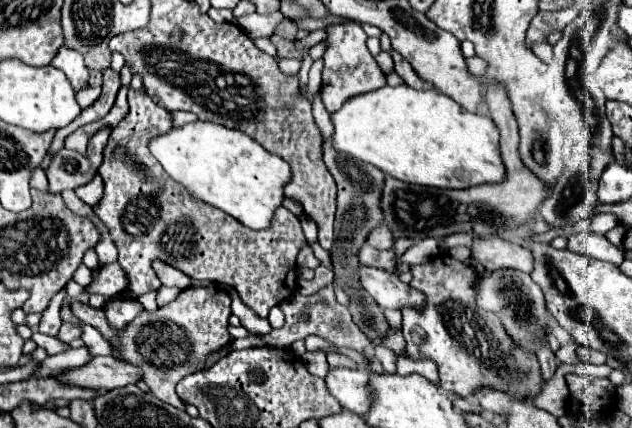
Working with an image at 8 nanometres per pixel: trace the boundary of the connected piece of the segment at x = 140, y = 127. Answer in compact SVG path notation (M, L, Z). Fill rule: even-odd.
M131 86L129 104L129 114L111 130L103 150L99 176L103 178L105 194L93 208L109 228L119 250L119 264L131 280L123 294L137 298L157 288L159 278L151 264L161 260L189 278L233 286L255 314L267 318L273 306L297 290L295 262L299 250L307 244L299 218L281 208L269 230L249 230L223 210L201 200L193 202L187 188L167 176L149 152L149 140L173 128L171 112L157 106L145 90L133 90Z

